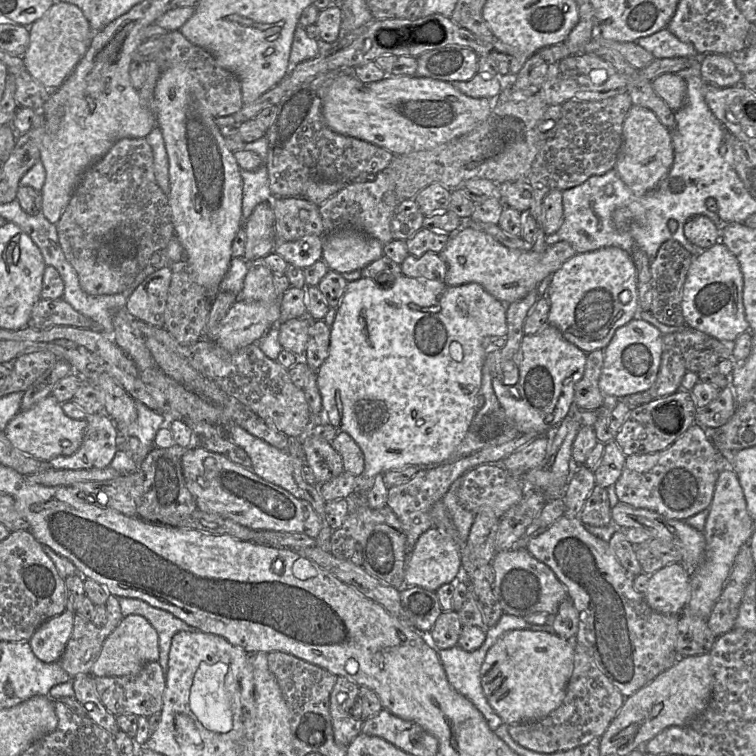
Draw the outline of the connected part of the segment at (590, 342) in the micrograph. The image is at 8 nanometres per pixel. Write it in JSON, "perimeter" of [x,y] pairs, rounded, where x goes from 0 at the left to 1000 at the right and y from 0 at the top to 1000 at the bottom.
{"perimeter":[[[813,325],[762,335],[731,362],[722,392],[728,398],[725,427],[738,434],[749,450],[776,468],[799,463],[815,437],[845,414],[843,356],[837,341]]]}

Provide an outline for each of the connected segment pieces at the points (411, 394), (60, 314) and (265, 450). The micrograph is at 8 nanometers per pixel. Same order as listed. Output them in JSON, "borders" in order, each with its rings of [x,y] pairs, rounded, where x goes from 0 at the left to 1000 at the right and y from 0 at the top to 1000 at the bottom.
{"borders":[[[[534,362],[524,365],[520,376],[515,380],[504,378],[493,368],[484,366],[459,373],[455,390],[446,407],[443,423],[438,431],[434,471],[418,493],[431,560],[438,561],[448,571],[462,574],[481,601],[481,623],[472,631],[471,646],[462,657],[464,673],[487,669],[487,653],[493,644],[496,631],[501,627],[538,616],[569,618],[594,610],[615,579],[631,545],[628,526],[636,516],[642,474],[646,467],[659,463],[669,455],[669,448],[663,447],[669,444],[672,439],[669,411],[671,402],[651,392],[628,373],[597,378],[587,372],[548,368]]],[[[53,396],[42,407],[36,433],[58,437],[73,431],[124,435],[123,425],[81,396]]],[[[315,562],[294,566],[303,570],[308,586],[319,591],[333,610],[332,622],[349,635],[361,639],[385,652],[389,657],[402,660],[401,649],[388,631],[388,614],[378,597],[358,590]]]]}

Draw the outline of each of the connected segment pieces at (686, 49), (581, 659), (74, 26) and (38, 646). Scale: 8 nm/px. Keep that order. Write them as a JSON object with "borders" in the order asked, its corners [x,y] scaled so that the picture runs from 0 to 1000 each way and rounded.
{"borders":[[[[882,37],[860,48],[845,50],[841,56],[860,69],[866,78],[914,75],[923,71],[915,58],[899,54]]],[[[761,849],[757,852],[759,854],[759,882],[743,931],[718,951],[672,960],[677,978],[696,991],[712,996],[734,996],[774,985],[786,976],[794,978],[828,925],[794,886],[782,864]]],[[[71,3],[40,36],[40,57],[29,74],[33,91],[65,119],[79,115],[119,62],[124,41],[108,13],[90,3]]],[[[86,807],[60,821],[38,847],[48,869],[60,877],[71,877],[81,870],[95,839],[101,811]]]]}

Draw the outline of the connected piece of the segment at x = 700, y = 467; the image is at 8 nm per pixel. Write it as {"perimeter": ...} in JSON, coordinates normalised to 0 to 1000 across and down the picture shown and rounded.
{"perimeter":[[[918,560],[880,595],[828,603],[823,627],[812,642],[813,649],[820,665],[857,673],[882,687],[906,689],[939,672],[950,630],[958,616],[937,570]]]}

